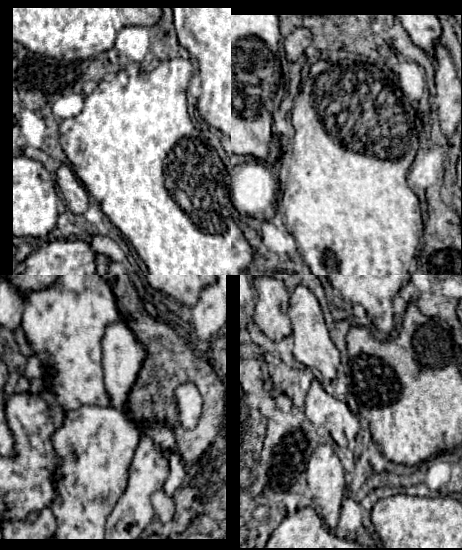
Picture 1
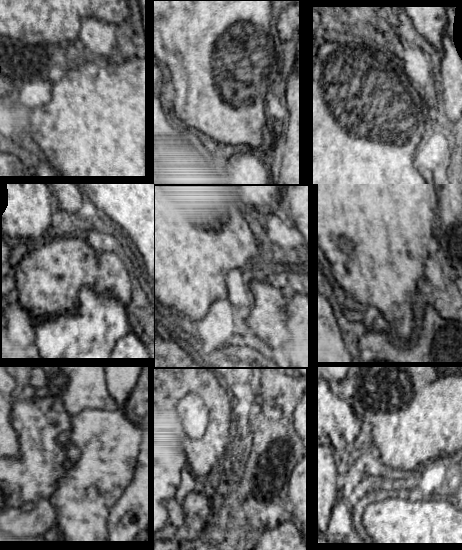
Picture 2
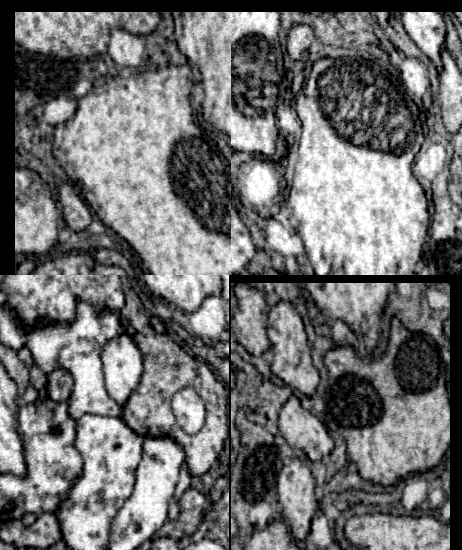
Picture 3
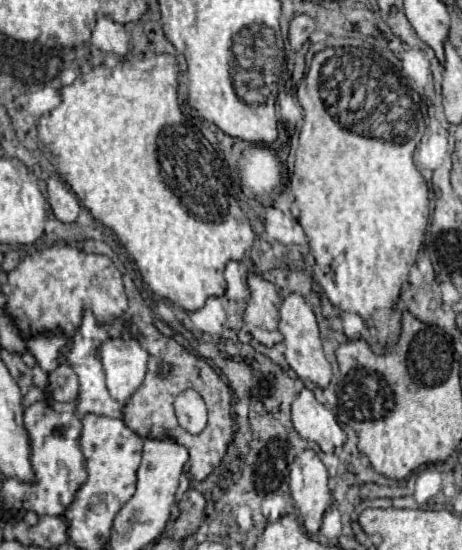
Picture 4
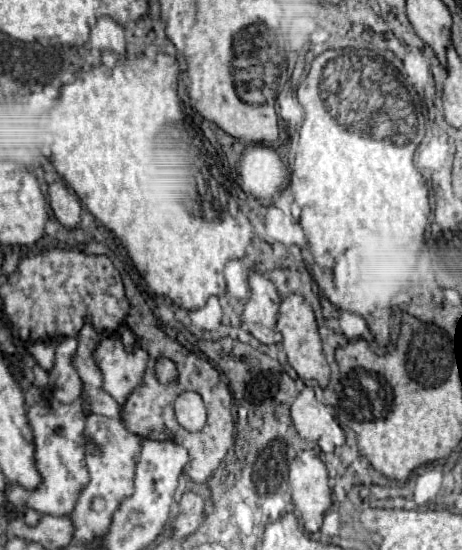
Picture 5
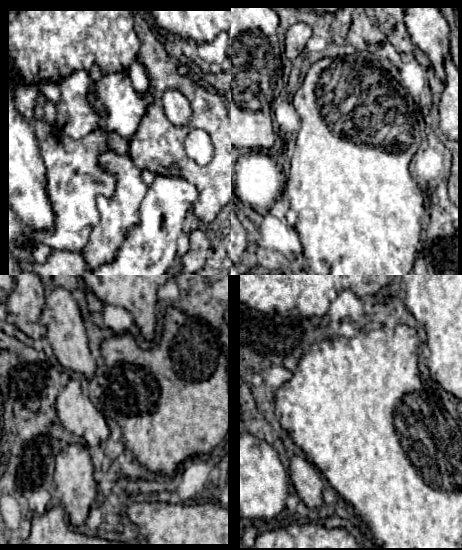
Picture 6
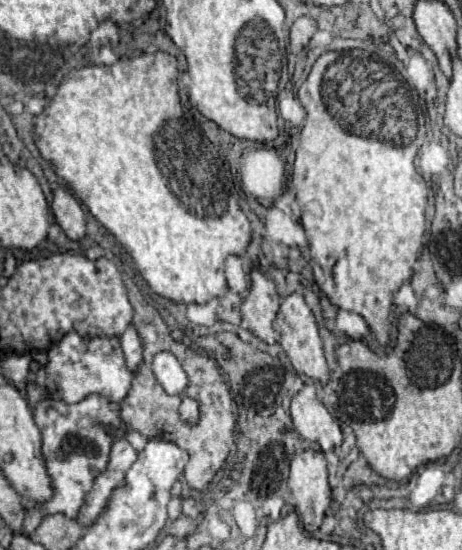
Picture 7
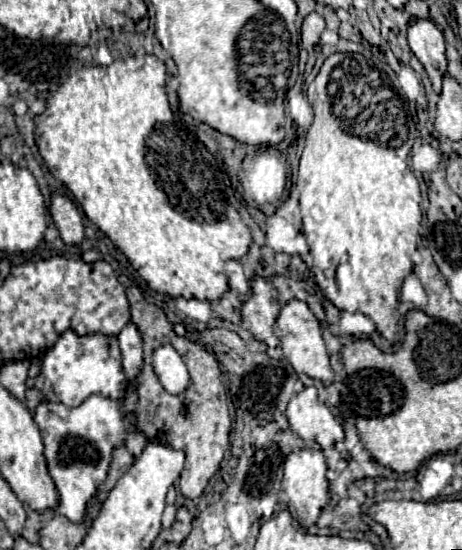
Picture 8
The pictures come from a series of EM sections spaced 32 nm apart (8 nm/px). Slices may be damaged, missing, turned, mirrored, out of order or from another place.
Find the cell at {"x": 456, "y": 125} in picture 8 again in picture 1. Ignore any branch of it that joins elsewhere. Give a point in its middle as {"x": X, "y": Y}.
{"x": 451, "y": 96}

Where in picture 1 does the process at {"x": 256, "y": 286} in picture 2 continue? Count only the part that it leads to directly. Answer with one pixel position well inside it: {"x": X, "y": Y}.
{"x": 271, "y": 314}

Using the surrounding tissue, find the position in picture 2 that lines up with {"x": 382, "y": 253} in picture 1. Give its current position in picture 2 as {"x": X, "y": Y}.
{"x": 399, "y": 231}

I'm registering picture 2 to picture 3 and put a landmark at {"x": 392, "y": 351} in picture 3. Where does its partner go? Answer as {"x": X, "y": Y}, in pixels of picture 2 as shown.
{"x": 428, "y": 339}

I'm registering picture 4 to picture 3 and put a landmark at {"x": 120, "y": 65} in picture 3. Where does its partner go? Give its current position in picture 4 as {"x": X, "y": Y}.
{"x": 106, "y": 54}

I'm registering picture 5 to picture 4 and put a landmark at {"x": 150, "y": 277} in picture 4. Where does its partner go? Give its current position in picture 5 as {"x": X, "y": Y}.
{"x": 150, "y": 277}

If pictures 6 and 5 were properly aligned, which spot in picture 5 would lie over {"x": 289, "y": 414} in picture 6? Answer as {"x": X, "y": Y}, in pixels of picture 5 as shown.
{"x": 49, "y": 142}

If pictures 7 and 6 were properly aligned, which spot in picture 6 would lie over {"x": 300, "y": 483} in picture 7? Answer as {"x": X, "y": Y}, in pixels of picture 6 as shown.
{"x": 66, "y": 477}

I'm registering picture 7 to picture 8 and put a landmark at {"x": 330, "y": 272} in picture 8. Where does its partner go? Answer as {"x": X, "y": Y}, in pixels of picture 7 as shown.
{"x": 328, "y": 268}

